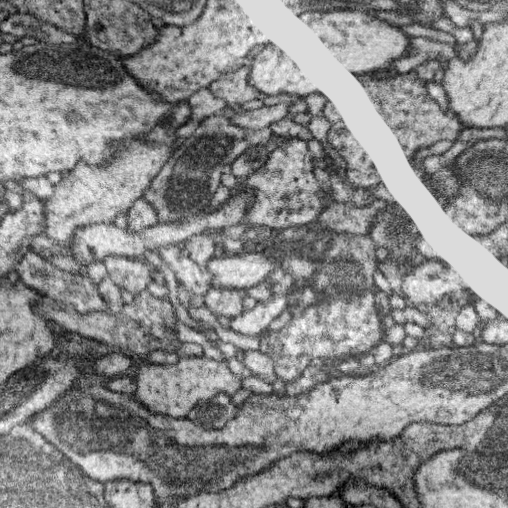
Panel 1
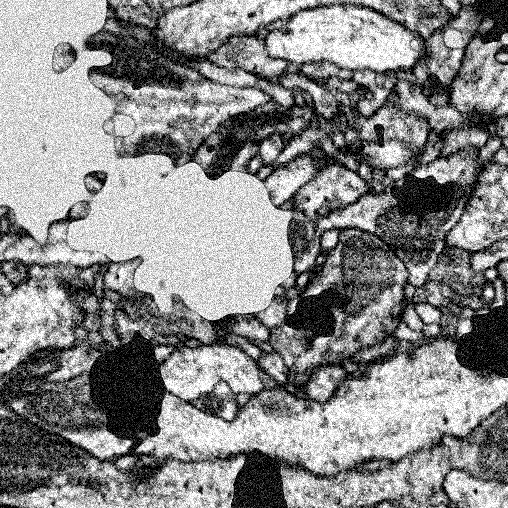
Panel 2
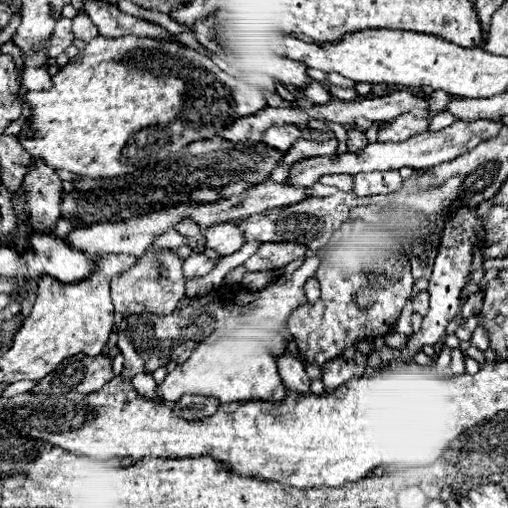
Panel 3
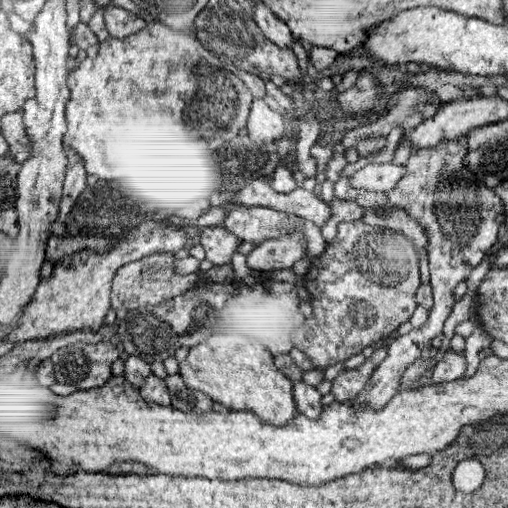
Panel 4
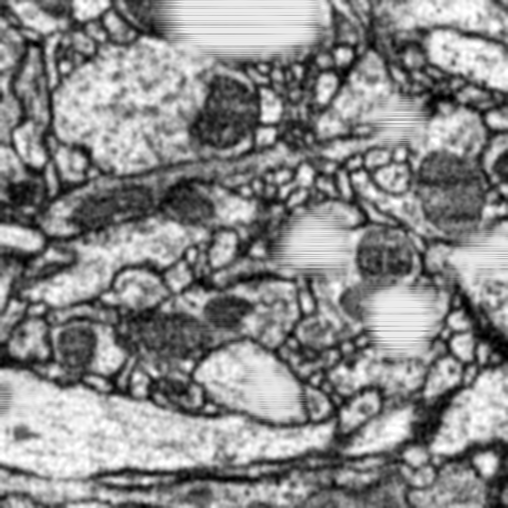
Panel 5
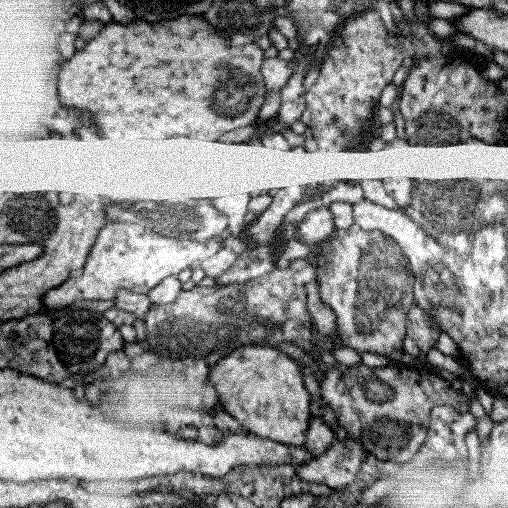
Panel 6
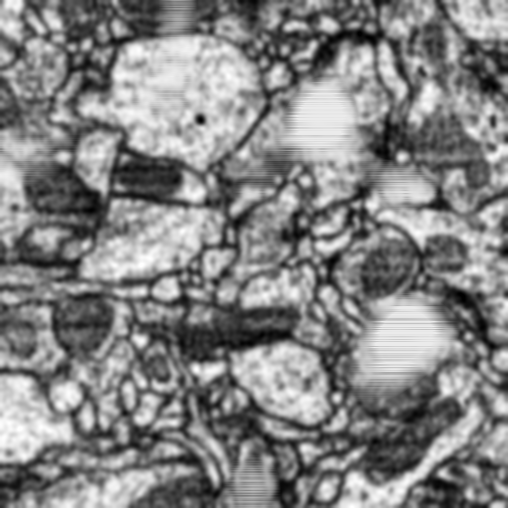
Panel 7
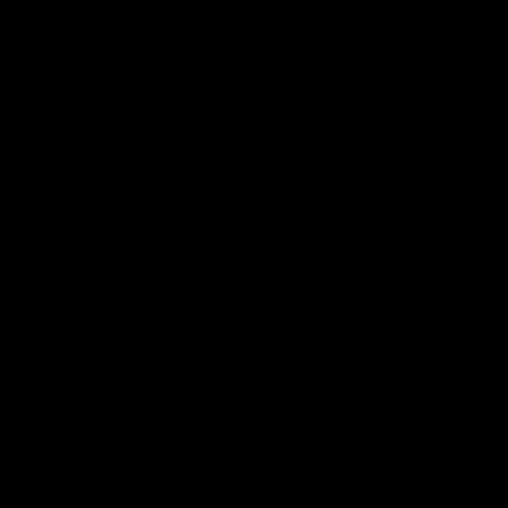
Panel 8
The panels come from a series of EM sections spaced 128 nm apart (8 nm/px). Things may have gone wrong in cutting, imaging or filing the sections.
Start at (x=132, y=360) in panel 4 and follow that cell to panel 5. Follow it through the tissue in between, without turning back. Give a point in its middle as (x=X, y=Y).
(x=140, y=382)

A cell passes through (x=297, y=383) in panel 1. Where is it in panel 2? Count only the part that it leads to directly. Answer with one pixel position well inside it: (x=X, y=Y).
(x=323, y=385)

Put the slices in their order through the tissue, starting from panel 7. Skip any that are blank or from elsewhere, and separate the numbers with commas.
7, 6, 5, 4, 3, 2, 1

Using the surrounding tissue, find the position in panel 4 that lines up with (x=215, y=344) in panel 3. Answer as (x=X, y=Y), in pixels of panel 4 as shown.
(x=211, y=339)

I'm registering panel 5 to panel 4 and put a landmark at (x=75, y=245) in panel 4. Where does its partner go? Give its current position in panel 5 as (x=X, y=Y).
(x=69, y=239)

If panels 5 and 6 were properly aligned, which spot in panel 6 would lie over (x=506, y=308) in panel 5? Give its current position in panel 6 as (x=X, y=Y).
(x=504, y=360)

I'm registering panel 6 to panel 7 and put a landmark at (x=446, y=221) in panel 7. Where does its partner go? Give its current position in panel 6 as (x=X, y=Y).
(x=440, y=238)

